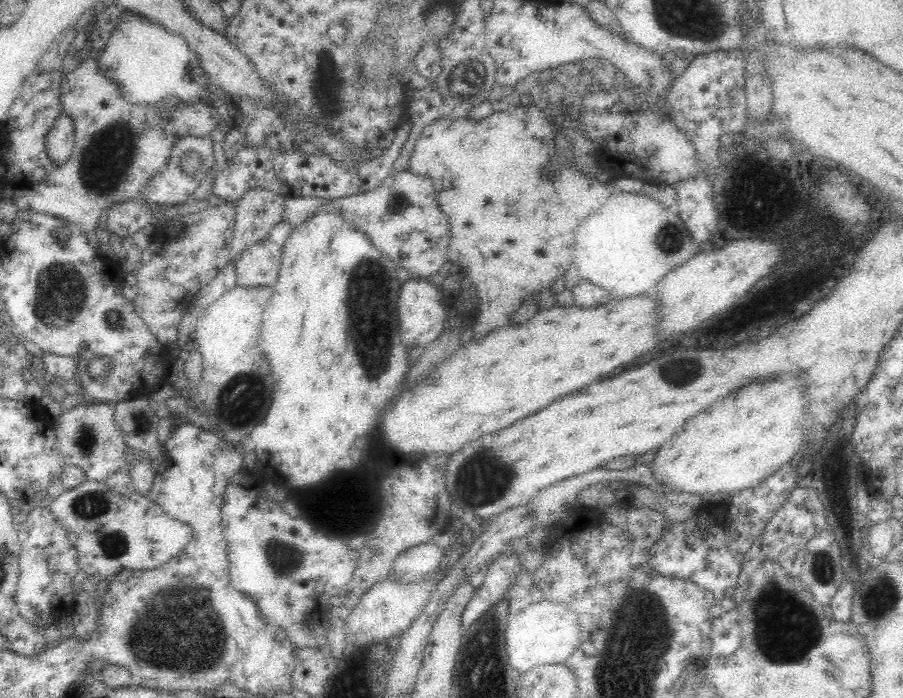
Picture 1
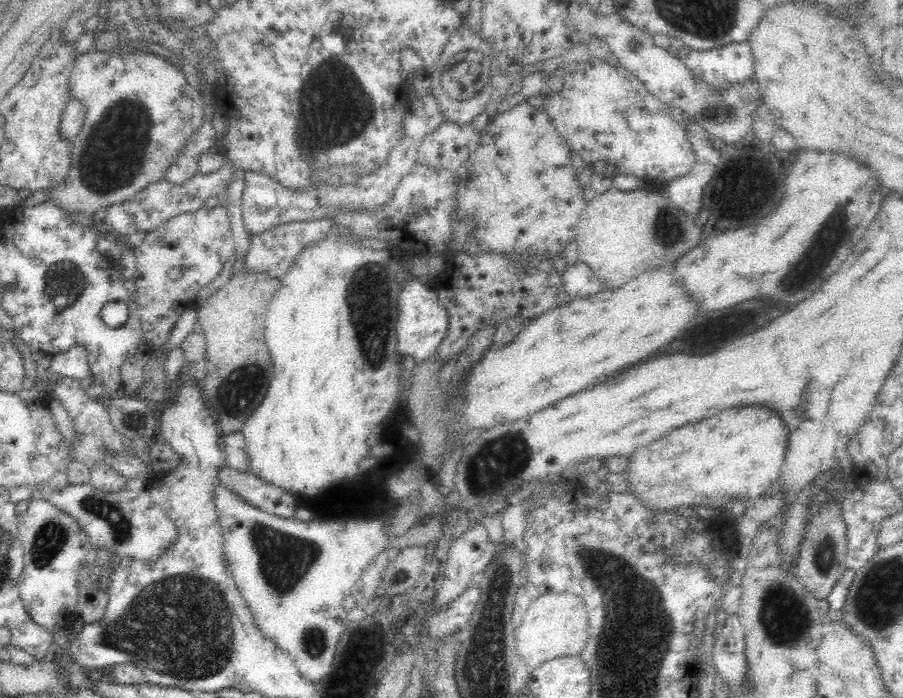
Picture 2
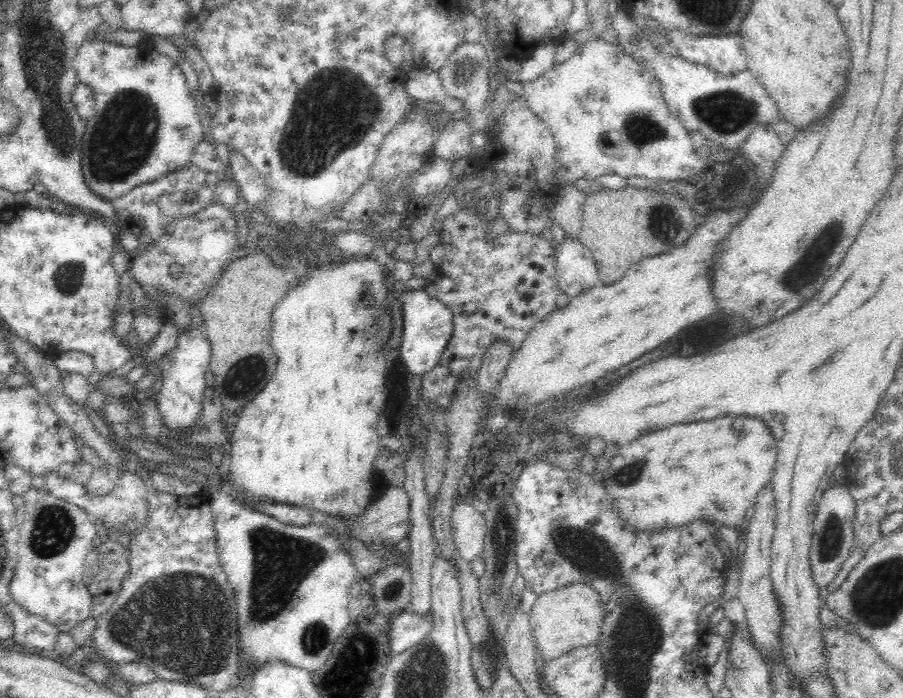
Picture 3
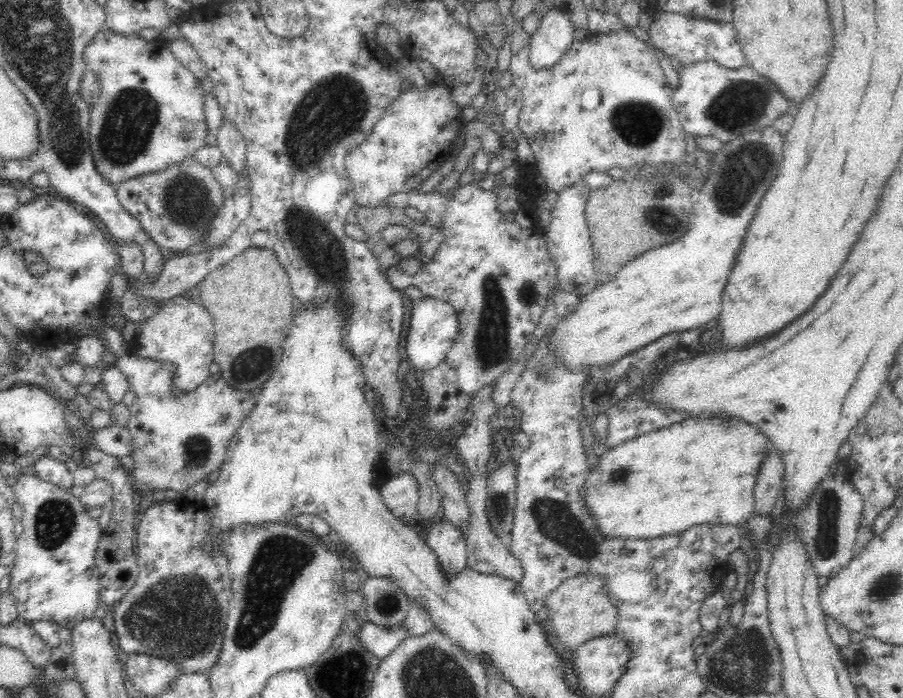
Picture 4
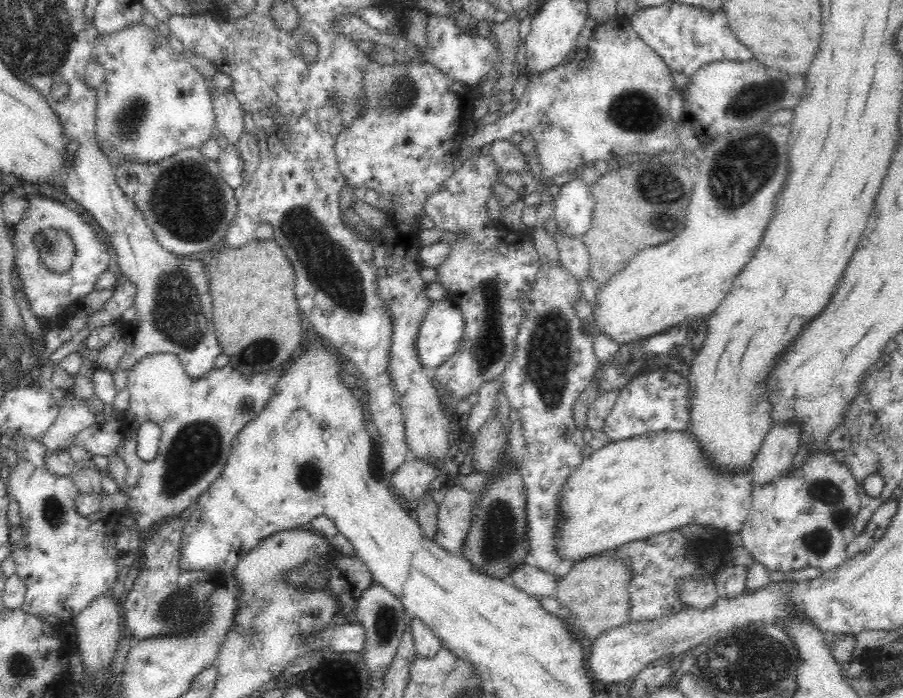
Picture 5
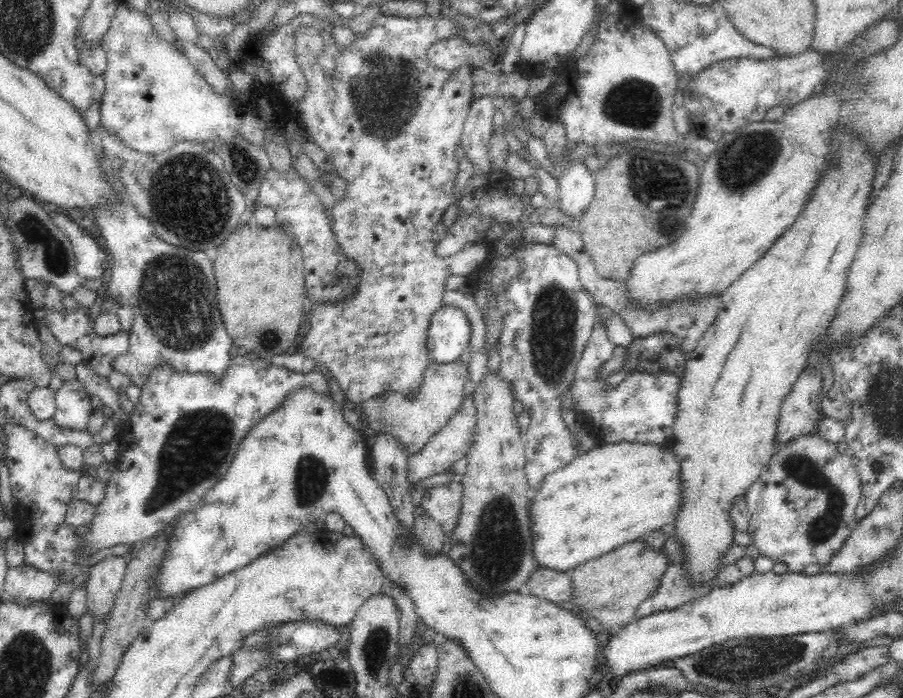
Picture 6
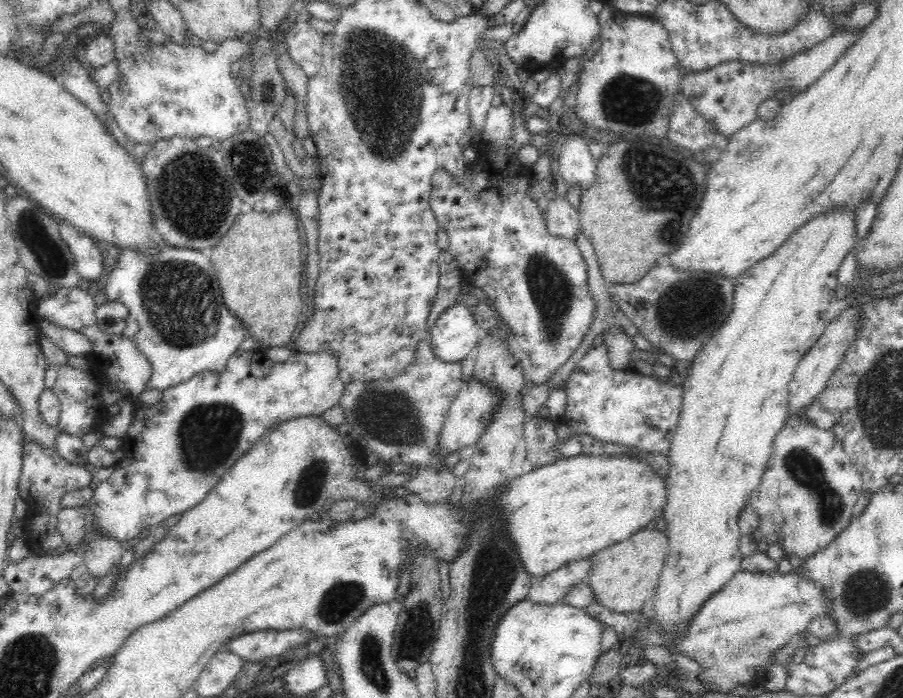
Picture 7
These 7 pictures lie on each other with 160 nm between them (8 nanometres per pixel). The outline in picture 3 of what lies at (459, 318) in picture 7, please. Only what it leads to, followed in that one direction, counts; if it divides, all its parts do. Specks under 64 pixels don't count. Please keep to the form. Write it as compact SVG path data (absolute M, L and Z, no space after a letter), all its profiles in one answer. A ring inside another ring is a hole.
M404 289L404 292L399 294L399 300L403 316L402 341L399 348L400 361L404 362L408 372L424 374L438 364L438 360L452 336L452 311L423 289Z

